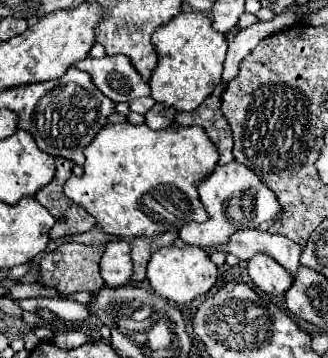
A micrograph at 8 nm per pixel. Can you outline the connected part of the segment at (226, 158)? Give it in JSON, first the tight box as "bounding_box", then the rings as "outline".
{"bounding_box":[176,95,234,165],"outline":[[[210,95],[196,109],[178,113],[176,123],[178,125],[200,125],[220,153],[218,165],[230,163],[234,159],[232,157],[232,131],[228,127],[226,117],[220,111],[220,99],[218,97]]]}

